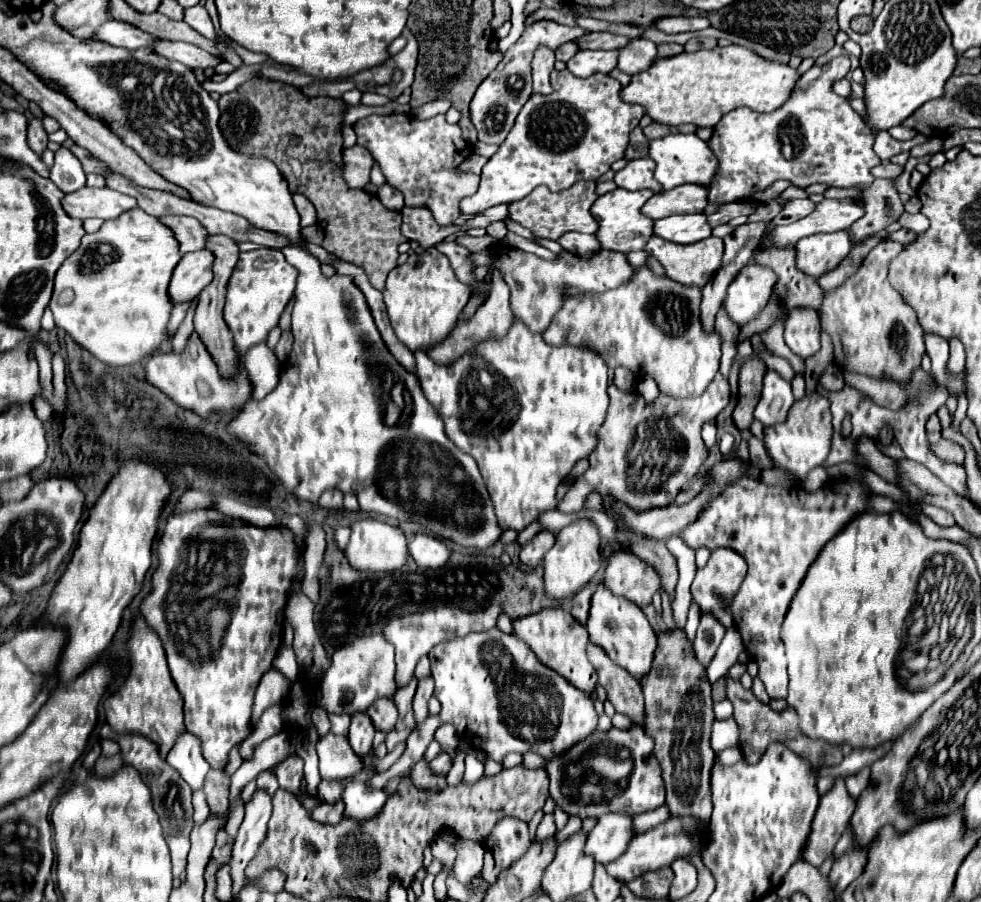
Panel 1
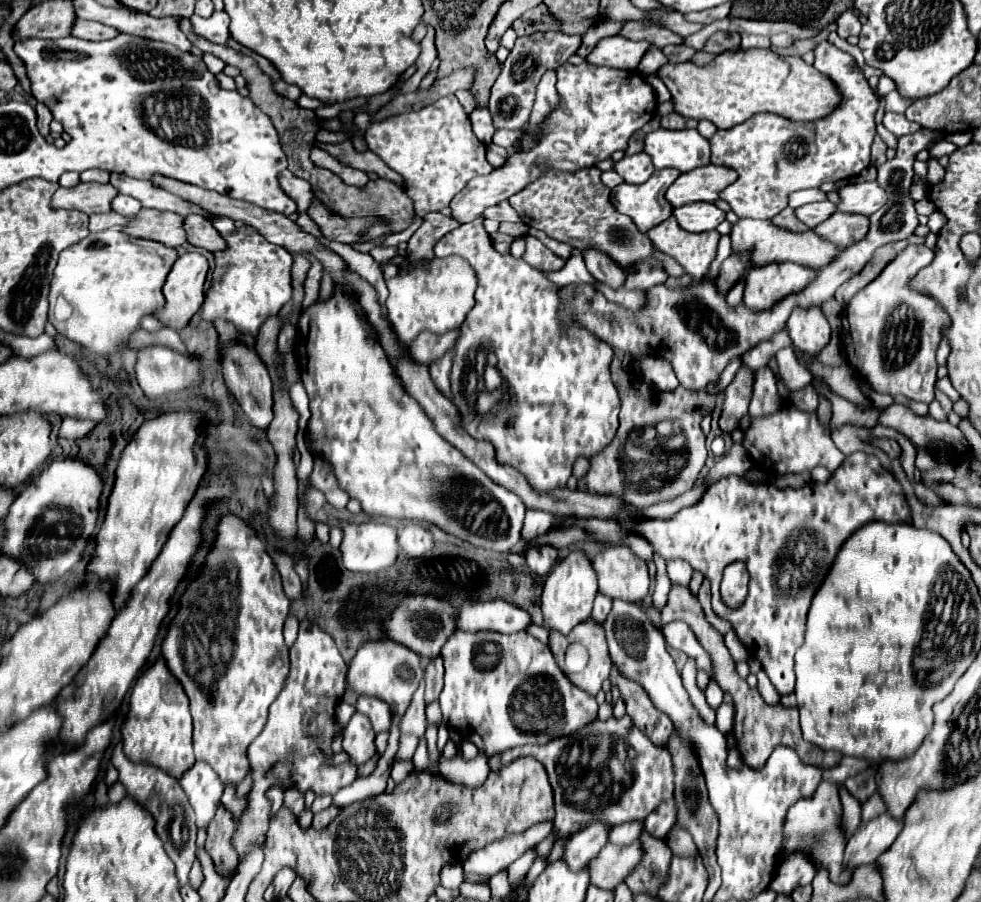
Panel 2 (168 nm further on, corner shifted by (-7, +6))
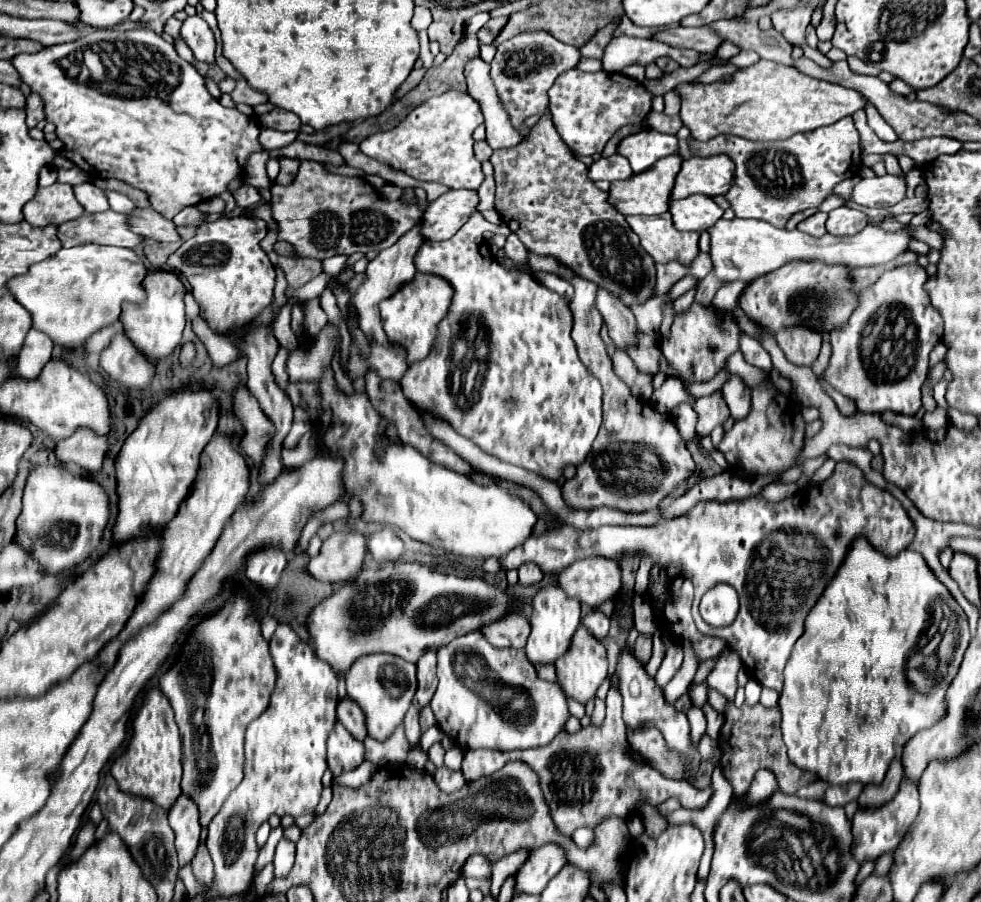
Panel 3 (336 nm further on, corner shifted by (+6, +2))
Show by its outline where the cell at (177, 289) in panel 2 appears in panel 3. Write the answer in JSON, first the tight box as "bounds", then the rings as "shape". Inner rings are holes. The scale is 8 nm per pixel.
{"bounds":[121,270,187,362],"shape":[[[169,270],[149,272],[145,276],[143,286],[147,292],[147,302],[145,304],[129,302],[129,306],[123,306],[121,324],[125,328],[125,336],[137,346],[137,350],[141,350],[141,354],[149,356],[149,360],[157,362],[157,360],[169,356],[181,342],[181,332],[187,324],[185,304],[183,304],[185,286]]]}

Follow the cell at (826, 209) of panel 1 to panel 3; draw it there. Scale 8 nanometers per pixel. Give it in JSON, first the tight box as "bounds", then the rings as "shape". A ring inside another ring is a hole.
{"bounds":[851,174,907,206],"shape":[[[885,174],[881,178],[863,178],[853,194],[851,200],[859,206],[893,206],[905,198],[907,192],[907,182],[905,176],[893,176]]]}

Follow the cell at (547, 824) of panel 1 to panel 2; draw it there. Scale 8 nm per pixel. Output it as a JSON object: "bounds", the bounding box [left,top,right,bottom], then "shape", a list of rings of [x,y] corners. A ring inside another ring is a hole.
{"bounds":[508,846,538,886],"shape":[[[532,846],[530,850],[526,850],[526,854],[522,854],[516,862],[512,862],[512,864],[508,866],[510,886],[514,886],[514,884],[528,872],[528,868],[534,864],[536,858],[538,858],[538,852],[536,852],[536,846]]]}

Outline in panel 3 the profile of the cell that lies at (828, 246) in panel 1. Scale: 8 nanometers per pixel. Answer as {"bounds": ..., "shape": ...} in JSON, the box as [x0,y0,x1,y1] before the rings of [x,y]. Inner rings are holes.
{"bounds":[827,208,869,236],"shape":[[[837,208],[829,212],[827,232],[833,236],[853,236],[869,224],[869,216],[857,208]]]}

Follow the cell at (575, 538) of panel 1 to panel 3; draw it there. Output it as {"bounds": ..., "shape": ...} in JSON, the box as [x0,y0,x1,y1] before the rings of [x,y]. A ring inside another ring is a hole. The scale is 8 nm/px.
{"bounds":[525,584,581,666],"shape":[[[549,584],[541,588],[533,600],[533,618],[531,618],[531,636],[527,640],[525,652],[533,666],[555,664],[571,648],[571,638],[581,622],[581,604],[575,598],[569,598],[559,586]]]}

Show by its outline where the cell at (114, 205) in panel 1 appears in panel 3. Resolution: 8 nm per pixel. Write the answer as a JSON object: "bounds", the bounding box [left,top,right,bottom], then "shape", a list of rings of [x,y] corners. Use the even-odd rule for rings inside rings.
{"bounds":[23,184,83,226],"shape":[[[51,184],[47,188],[37,188],[35,198],[23,206],[23,216],[33,226],[63,224],[83,214],[83,206],[75,200],[73,188],[69,184]]]}

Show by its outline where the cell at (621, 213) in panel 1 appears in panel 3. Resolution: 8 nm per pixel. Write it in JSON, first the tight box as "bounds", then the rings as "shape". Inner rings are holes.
{"bounds":[608,154,683,216],"shape":[[[675,154],[675,156],[669,156],[669,158],[661,158],[661,162],[653,164],[649,170],[645,170],[641,174],[633,174],[627,180],[611,182],[608,202],[613,204],[625,216],[629,216],[629,214],[653,216],[653,214],[667,212],[667,208],[669,208],[669,194],[673,190],[673,182],[675,182],[675,176],[677,176],[677,172],[681,168],[681,162],[683,162],[681,154]]]}

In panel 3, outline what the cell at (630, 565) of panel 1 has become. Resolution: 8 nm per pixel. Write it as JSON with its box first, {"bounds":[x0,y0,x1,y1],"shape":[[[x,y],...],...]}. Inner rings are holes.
{"bounds":[557,558,621,608],"shape":[[[583,558],[561,570],[557,584],[571,598],[597,608],[605,600],[613,600],[621,590],[621,568],[619,562],[609,558]]]}

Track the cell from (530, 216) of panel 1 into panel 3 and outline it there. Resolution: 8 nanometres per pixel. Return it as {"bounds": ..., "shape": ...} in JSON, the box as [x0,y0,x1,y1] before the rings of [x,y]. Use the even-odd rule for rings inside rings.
{"bounds":[491,114,655,306],"shape":[[[551,114],[539,120],[539,124],[529,132],[525,142],[511,150],[497,150],[491,156],[491,164],[495,168],[495,210],[501,214],[503,222],[519,236],[523,246],[537,256],[551,256],[559,264],[573,270],[579,278],[591,280],[597,286],[605,286],[611,294],[617,294],[625,306],[645,304],[653,298],[653,278],[655,278],[655,262],[645,254],[639,244],[637,234],[625,222],[625,216],[617,212],[613,204],[609,204],[609,192],[601,192],[587,176],[587,166],[579,162],[573,152],[565,146],[561,136],[557,134]]]}

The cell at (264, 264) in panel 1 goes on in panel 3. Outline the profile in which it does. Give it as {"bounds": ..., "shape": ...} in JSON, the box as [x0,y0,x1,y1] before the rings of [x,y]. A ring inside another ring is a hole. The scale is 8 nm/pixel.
{"bounds":[167,218,275,334],"shape":[[[221,218],[197,228],[197,234],[183,242],[169,258],[167,268],[185,276],[195,300],[201,306],[201,318],[217,334],[227,334],[249,324],[273,302],[275,270],[259,242],[267,234],[267,224],[259,218]]]}

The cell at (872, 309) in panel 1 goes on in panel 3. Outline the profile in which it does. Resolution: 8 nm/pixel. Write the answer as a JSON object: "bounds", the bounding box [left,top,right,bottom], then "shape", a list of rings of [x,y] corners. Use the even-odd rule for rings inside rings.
{"bounds":[823,264,943,414],"shape":[[[919,264],[901,266],[885,272],[875,284],[859,292],[859,308],[851,314],[845,328],[831,334],[831,358],[823,378],[843,396],[857,404],[859,412],[869,414],[917,414],[921,408],[921,384],[929,370],[929,352],[943,336],[941,314],[931,306],[923,284],[929,280]]]}

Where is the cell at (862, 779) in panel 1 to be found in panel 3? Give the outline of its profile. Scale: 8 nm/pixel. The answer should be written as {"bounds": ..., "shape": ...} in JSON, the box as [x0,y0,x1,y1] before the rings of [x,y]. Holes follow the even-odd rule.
{"bounds":[823,784,863,806],"shape":[[[843,784],[843,786],[829,786],[825,792],[823,802],[829,802],[831,806],[845,806],[859,798],[863,786],[861,784]]]}

